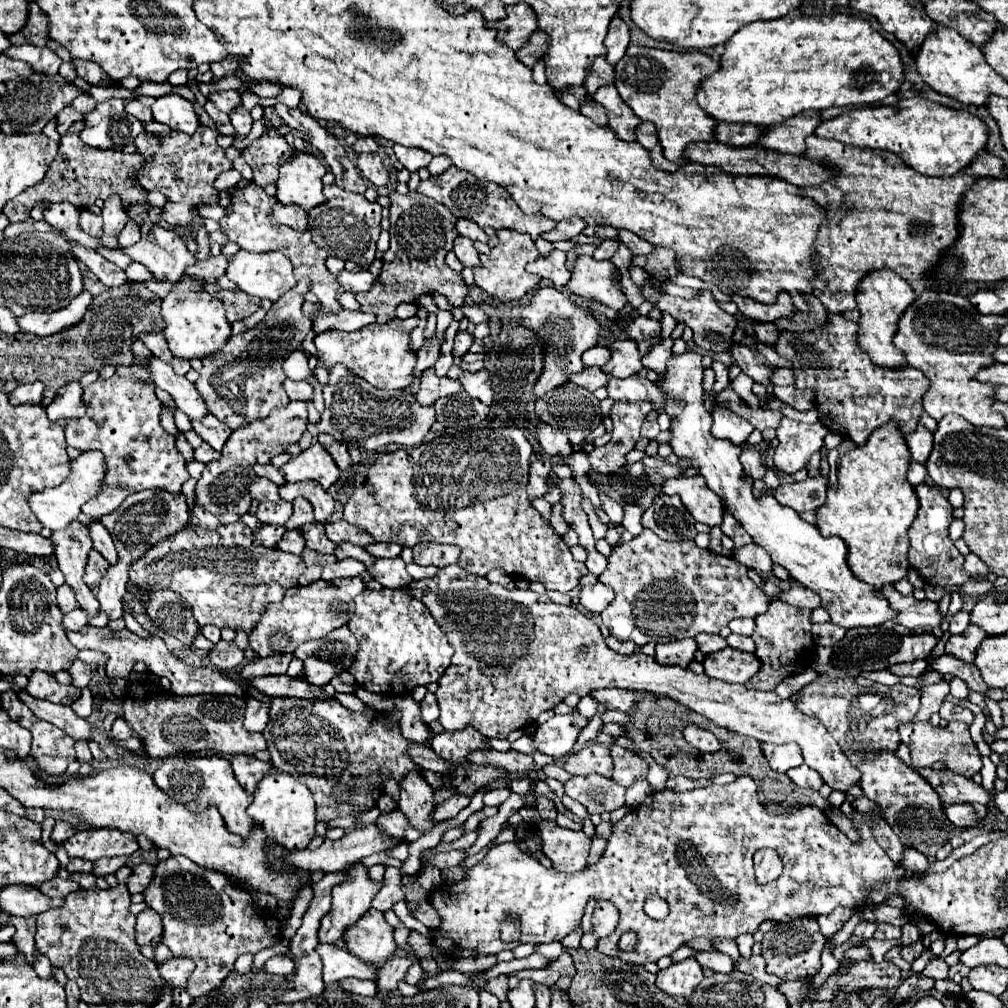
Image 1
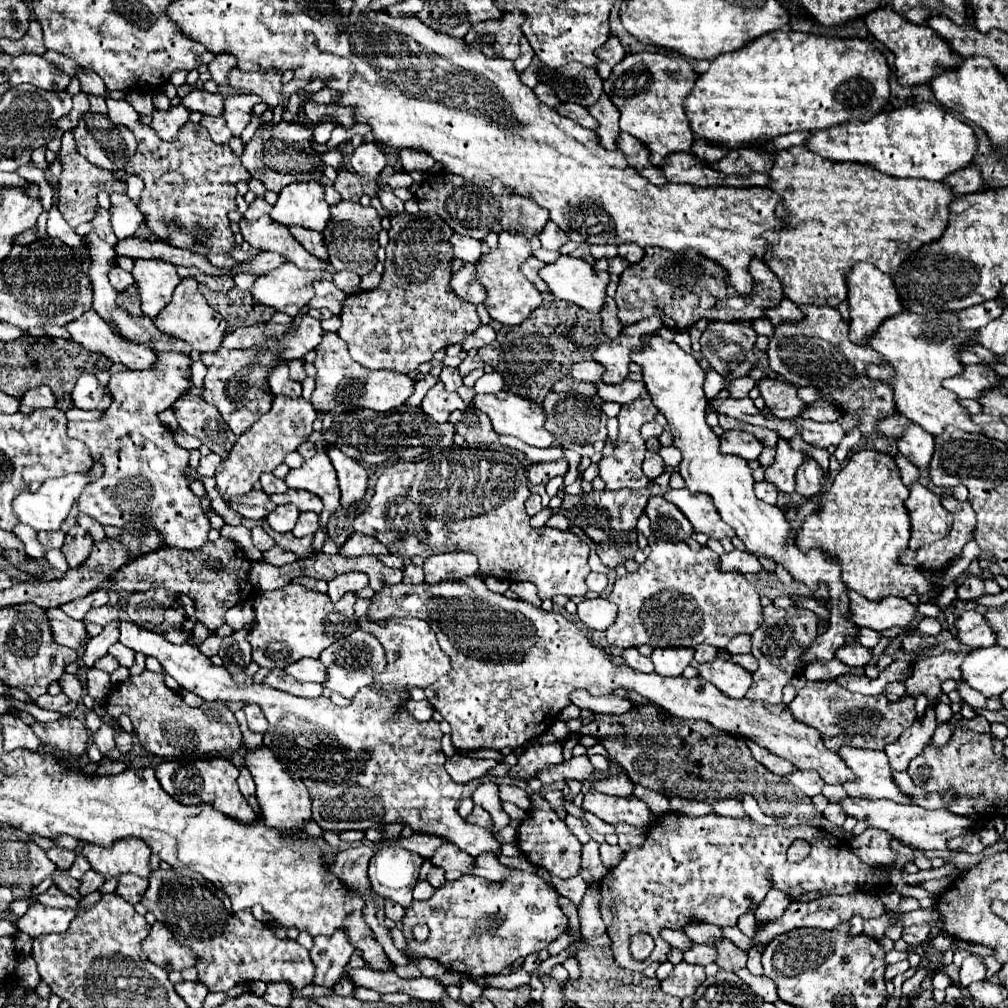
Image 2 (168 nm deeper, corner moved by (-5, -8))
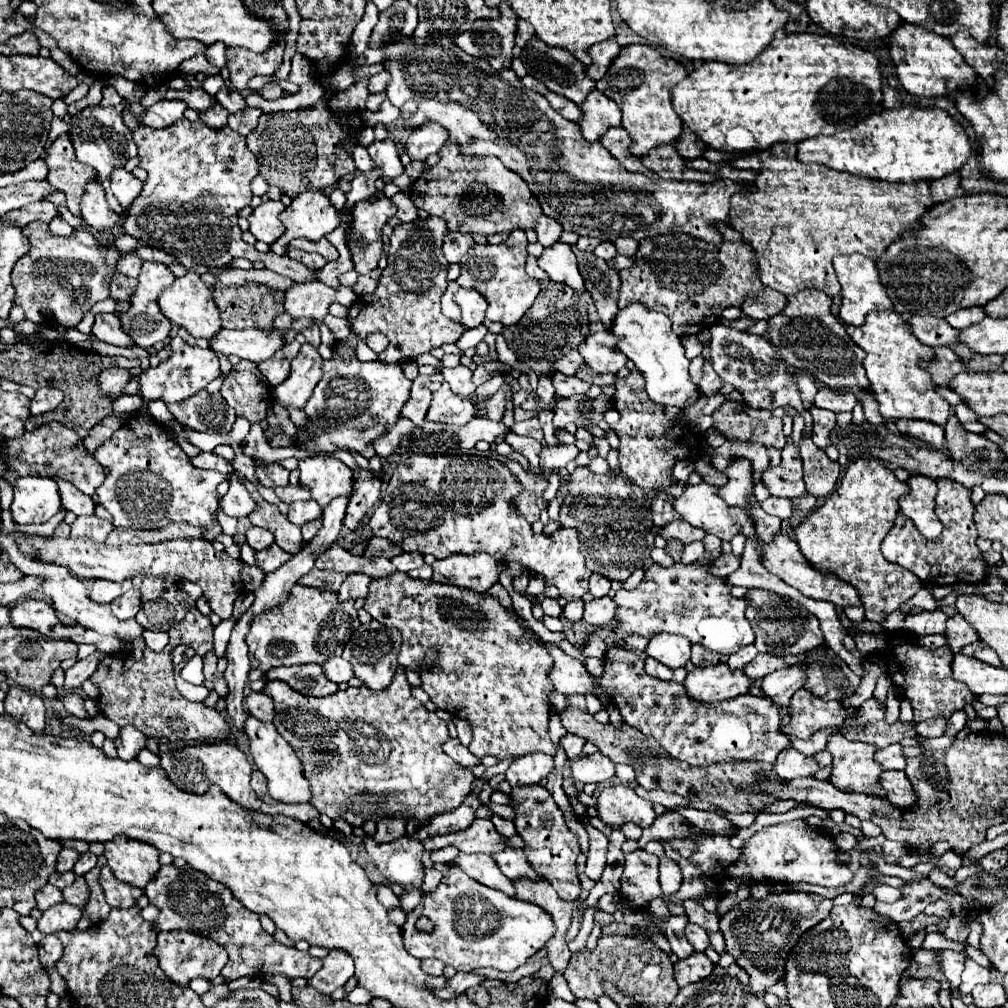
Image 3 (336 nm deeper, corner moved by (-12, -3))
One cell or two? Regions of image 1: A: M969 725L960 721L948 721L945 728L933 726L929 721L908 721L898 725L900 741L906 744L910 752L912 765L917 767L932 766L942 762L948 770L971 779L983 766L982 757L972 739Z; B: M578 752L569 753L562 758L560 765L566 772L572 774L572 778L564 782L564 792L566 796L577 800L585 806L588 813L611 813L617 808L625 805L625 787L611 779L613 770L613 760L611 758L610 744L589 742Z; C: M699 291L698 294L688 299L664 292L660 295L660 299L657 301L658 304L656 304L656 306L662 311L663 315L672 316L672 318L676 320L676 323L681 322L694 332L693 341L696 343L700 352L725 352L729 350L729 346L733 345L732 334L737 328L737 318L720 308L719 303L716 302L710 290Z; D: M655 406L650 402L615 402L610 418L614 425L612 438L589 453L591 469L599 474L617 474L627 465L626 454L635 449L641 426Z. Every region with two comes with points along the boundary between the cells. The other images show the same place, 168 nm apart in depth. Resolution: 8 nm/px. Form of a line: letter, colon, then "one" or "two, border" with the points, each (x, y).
A: one
B: two, border (572, 775), (595, 772), (610, 778)
C: one
D: one

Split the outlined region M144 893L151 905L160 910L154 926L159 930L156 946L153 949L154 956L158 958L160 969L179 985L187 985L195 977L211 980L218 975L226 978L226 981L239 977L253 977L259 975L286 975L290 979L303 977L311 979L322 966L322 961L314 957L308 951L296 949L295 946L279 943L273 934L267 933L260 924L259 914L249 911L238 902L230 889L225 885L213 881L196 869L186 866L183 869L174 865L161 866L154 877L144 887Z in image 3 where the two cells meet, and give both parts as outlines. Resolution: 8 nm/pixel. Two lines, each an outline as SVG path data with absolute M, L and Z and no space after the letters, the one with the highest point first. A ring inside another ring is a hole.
M174 865L161 866L160 870L155 873L154 877L144 887L144 893L151 905L155 905L160 910L158 919L154 921L154 926L159 932L168 932L173 930L185 930L190 933L197 933L202 937L208 937L218 942L218 945L228 952L228 962L221 971L222 977L226 978L226 981L238 979L239 977L253 977L259 975L263 977L265 975L286 975L290 979L296 977L303 977L304 979L311 979L316 971L322 966L322 961L318 957L314 957L308 951L302 951L296 949L295 946L283 945L279 943L273 934L267 933L260 924L259 914L249 911L238 902L230 889L227 889L225 885L213 881L196 869L186 866L183 869L175 867Z
M185 930L159 932L153 952L166 977L179 985L188 986L195 977L207 980L218 977L228 962L228 952L217 941Z

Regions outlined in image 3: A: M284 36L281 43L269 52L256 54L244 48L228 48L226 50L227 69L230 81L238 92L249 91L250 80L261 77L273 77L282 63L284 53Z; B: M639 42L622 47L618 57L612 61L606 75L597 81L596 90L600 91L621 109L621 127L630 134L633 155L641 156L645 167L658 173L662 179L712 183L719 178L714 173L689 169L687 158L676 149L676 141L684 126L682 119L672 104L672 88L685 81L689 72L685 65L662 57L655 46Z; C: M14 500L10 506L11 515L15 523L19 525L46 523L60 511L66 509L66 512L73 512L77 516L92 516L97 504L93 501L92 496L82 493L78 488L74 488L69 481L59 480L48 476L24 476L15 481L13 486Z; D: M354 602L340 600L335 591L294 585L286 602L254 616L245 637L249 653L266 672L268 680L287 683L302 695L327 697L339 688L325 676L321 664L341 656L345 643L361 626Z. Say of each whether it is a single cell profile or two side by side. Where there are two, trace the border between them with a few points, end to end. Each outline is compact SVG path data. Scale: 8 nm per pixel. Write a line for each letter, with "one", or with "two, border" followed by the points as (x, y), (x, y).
A: one
B: two, border (675, 146), (673, 144), (660, 144), (641, 156)
C: two, border (57, 479), (60, 500), (63, 506)
D: two, border (320, 664), (280, 665), (272, 667), (266, 672)

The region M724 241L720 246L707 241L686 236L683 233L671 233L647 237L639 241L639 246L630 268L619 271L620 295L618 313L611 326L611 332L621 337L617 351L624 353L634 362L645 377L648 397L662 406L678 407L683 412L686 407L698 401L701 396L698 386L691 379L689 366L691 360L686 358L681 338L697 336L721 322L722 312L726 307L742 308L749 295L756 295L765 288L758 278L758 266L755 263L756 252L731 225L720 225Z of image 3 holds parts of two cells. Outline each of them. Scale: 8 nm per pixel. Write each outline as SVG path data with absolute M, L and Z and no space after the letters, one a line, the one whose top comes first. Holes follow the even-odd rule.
M720 225L724 241L720 246L712 245L707 241L686 236L683 233L671 233L647 237L639 241L639 246L630 268L619 271L620 295L618 298L619 309L624 309L630 304L638 303L646 309L664 313L671 321L673 333L679 337L697 336L698 333L710 329L710 326L721 322L722 312L726 307L742 308L744 300L749 295L756 295L765 288L758 278L758 266L755 263L756 252L745 239L734 230L731 225Z
M638 303L630 304L618 310L611 332L621 337L617 343L617 351L624 353L644 374L646 394L653 401L662 406L678 407L680 412L698 401L701 393L691 379L691 360L686 358L684 346L680 343L681 338L673 333L671 321L664 313L646 309Z

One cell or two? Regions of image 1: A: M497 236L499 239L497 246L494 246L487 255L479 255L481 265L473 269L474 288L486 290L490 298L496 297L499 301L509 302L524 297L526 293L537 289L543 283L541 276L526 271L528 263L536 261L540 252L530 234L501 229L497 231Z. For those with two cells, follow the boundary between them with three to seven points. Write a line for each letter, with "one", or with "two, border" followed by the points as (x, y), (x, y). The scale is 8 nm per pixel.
A: one

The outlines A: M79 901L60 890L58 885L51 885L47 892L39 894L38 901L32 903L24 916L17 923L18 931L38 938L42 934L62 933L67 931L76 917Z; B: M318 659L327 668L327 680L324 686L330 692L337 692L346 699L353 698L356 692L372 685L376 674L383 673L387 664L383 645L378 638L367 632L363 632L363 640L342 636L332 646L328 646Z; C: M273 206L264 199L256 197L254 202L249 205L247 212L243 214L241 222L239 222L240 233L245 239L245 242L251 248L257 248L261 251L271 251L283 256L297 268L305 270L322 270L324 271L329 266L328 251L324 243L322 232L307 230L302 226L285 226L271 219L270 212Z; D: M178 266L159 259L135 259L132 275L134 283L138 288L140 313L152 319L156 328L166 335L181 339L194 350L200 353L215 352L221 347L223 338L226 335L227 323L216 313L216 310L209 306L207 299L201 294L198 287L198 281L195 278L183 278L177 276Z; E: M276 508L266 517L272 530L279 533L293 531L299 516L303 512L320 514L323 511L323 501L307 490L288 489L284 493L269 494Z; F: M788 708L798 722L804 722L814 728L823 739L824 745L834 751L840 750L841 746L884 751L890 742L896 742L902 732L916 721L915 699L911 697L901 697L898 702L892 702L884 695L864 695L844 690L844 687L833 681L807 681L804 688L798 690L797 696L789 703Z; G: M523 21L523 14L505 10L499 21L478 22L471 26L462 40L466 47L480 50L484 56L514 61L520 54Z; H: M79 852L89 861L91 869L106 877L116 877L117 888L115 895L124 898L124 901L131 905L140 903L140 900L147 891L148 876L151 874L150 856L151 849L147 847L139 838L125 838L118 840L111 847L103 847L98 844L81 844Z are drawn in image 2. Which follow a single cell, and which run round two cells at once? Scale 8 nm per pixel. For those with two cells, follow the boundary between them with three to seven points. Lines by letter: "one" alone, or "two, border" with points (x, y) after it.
A: two, border (37, 901), (47, 906), (69, 907), (75, 910)
B: one
C: two, border (289, 227), (288, 230), (292, 237), (309, 253), (327, 261)
D: two, border (182, 279), (175, 286), (168, 302), (152, 319)
E: two, border (276, 505), (289, 502), (295, 504), (302, 512)
F: one
G: one
H: two, border (116, 877), (119, 874), (131, 872), (147, 879)

